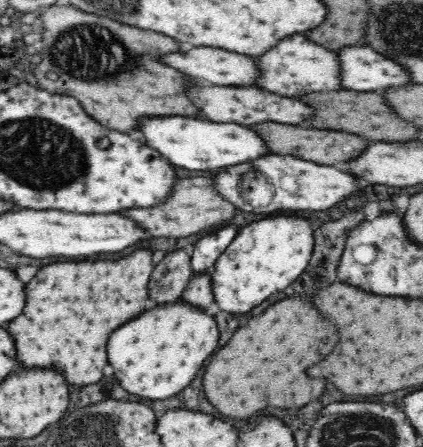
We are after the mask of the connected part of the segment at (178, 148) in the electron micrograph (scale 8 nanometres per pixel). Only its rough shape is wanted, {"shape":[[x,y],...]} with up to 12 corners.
{"shape":[[166,117],[138,129],[192,171],[272,155],[236,123]]}

